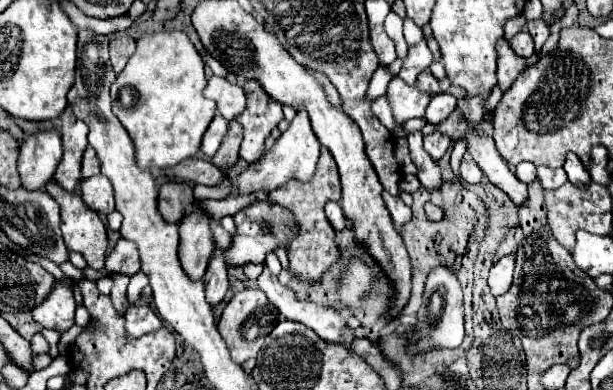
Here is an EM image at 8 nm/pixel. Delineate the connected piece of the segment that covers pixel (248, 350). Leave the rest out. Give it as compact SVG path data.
M247 288L247 290L235 292L235 296L229 300L229 304L225 306L225 310L221 314L221 320L219 320L219 332L225 338L225 342L229 346L229 352L231 352L231 358L237 364L257 356L265 338L269 336L269 332L275 326L277 326L277 308L257 288Z

